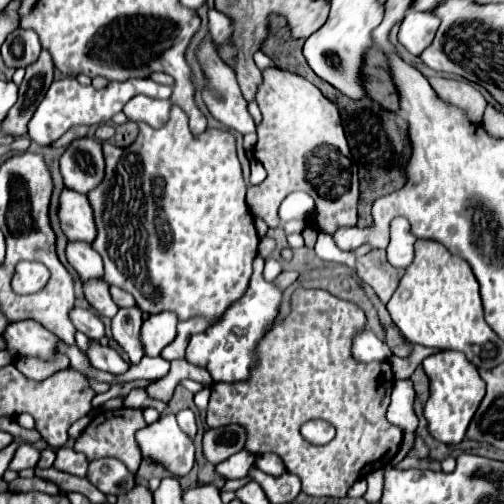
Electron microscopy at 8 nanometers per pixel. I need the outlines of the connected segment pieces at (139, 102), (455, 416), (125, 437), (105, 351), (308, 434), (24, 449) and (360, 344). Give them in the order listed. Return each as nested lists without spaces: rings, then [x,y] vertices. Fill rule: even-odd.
[[[134,96],[126,104],[124,114],[134,122],[146,122],[154,128],[162,128],[170,120],[170,108],[172,108],[172,100],[154,100],[150,96]]]
[[[440,351],[428,356],[422,362],[424,371],[429,378],[430,398],[424,404],[424,418],[428,422],[428,432],[444,442],[444,444],[458,444],[462,442],[466,428],[482,402],[486,393],[486,385],[478,372],[471,371],[469,368],[476,368],[470,363],[462,352]],[[461,368],[464,368],[461,371]]]
[[[120,408],[120,410],[96,412],[92,422],[88,424],[88,428],[76,440],[74,450],[86,454],[88,460],[98,460],[98,458],[104,458],[104,456],[118,458],[120,462],[126,464],[126,468],[130,472],[136,472],[140,462],[142,462],[142,454],[140,454],[140,448],[138,448],[138,442],[136,442],[136,430],[140,430],[144,426],[146,426],[146,422],[142,418],[142,410]]]
[[[92,340],[92,346],[88,350],[88,358],[90,358],[90,364],[102,372],[110,372],[110,374],[124,374],[128,372],[130,364],[126,364],[122,360],[122,356],[110,348],[110,346],[100,346],[98,342]]]
[[[312,420],[302,426],[302,436],[312,444],[324,445],[336,436],[336,430],[334,430],[334,426],[330,426],[324,420]]]
[[[22,442],[20,448],[16,450],[12,462],[10,462],[10,470],[20,472],[20,470],[24,470],[24,468],[36,468],[38,460],[40,460],[40,452],[38,452],[32,444]]]
[[[364,328],[356,332],[352,340],[352,356],[360,364],[370,364],[370,362],[386,362],[390,360],[390,350],[388,346],[370,330]]]

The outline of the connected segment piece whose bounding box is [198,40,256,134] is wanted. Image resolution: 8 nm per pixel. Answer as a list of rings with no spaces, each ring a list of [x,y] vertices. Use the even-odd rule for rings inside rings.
[[[206,40],[206,42],[202,44],[202,48],[200,48],[200,52],[198,52],[198,62],[202,64],[202,68],[204,68],[204,72],[206,72],[206,78],[208,78],[208,84],[206,84],[206,88],[202,90],[202,96],[204,96],[204,102],[206,102],[208,110],[210,110],[210,114],[212,114],[218,122],[222,122],[226,128],[232,128],[232,130],[236,130],[236,132],[240,132],[240,134],[256,132],[254,120],[252,120],[252,116],[250,116],[250,112],[248,112],[248,108],[246,108],[246,100],[244,100],[244,96],[242,96],[242,92],[240,92],[240,88],[238,88],[236,74],[232,72],[232,68],[228,68],[228,66],[220,60],[220,56],[218,56],[218,52],[216,52],[212,40]]]

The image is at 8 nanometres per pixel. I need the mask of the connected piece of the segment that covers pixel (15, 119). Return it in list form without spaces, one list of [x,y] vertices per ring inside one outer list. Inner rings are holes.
[[[42,50],[38,60],[26,68],[24,82],[20,84],[20,98],[4,120],[4,132],[12,136],[26,134],[26,124],[42,102],[46,90],[54,80],[54,62],[50,52]]]

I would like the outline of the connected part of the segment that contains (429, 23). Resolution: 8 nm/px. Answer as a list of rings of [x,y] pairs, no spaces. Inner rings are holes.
[[[410,10],[400,24],[398,42],[414,56],[422,54],[422,50],[432,42],[440,20],[432,12],[416,12]]]

